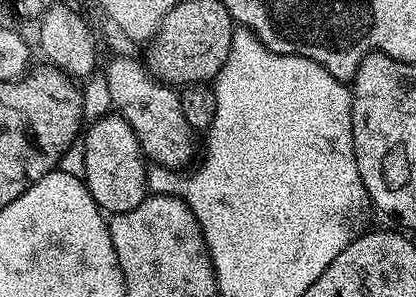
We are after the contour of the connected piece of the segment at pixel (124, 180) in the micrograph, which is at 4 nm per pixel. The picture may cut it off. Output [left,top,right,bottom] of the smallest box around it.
[82,114,148,216]

